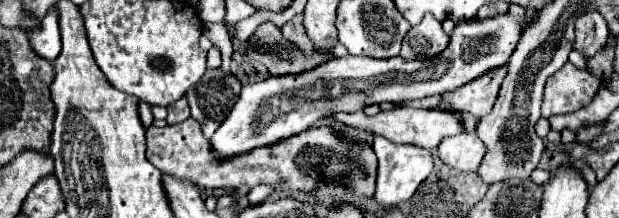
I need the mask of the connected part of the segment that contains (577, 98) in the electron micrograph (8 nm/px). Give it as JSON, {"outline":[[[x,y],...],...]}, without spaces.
{"outline":[[[566,63],[546,81],[542,117],[570,113],[586,107],[598,87],[600,81],[594,79],[588,71],[580,71],[572,63]]]}

